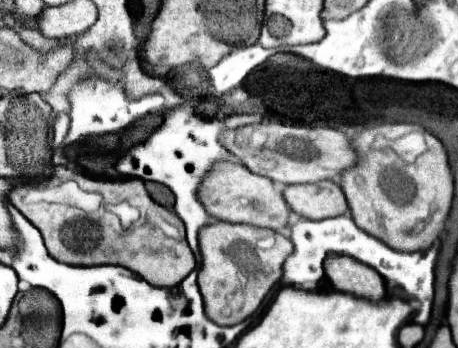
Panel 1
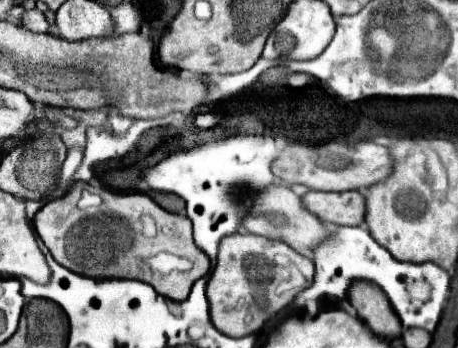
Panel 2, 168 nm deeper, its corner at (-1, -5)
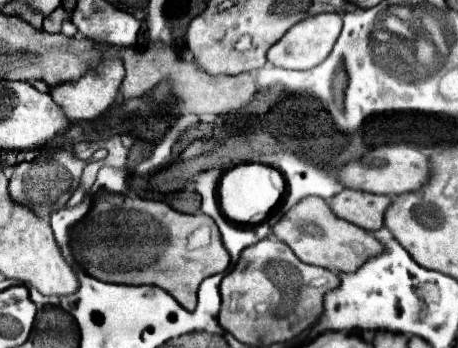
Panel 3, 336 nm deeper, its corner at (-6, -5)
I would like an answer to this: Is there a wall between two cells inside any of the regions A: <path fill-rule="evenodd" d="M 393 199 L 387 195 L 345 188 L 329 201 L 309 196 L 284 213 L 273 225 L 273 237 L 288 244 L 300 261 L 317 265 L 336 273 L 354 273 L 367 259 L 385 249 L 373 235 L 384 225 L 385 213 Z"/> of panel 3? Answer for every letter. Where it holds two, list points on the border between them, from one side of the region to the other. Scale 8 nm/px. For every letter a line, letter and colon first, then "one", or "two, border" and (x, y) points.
A: two, border (328, 201), (329, 207), (338, 217), (372, 232)

